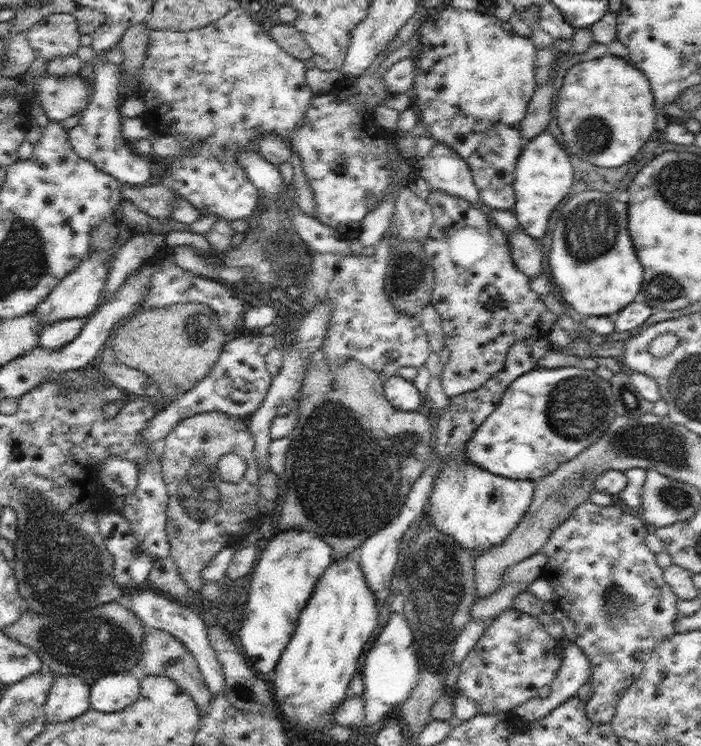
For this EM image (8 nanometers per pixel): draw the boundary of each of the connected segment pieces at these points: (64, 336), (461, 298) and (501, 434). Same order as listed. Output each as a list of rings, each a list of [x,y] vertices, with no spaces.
[[[71,318],[54,321],[52,324],[44,325],[40,332],[38,347],[42,349],[60,349],[64,345],[74,341],[80,334],[86,319]]]
[[[429,187],[429,191],[426,202],[433,212],[434,222],[422,245],[434,270],[431,304],[440,313],[445,346],[450,351],[450,357],[443,365],[441,386],[446,396],[454,397],[482,387],[500,372],[508,349],[517,340],[547,336],[558,315],[549,311],[542,297],[530,288],[529,276],[520,272],[512,260],[508,238],[490,215],[464,197],[434,187]]]
[[[539,366],[537,369],[526,372],[526,374],[523,374],[520,378],[510,383],[510,386],[507,386],[502,401],[500,401],[500,404],[498,404],[494,412],[492,412],[477,429],[477,432],[474,434],[472,441],[467,445],[466,452],[464,453],[466,453],[467,458],[471,462],[474,462],[477,466],[484,468],[488,472],[492,472],[498,476],[506,476],[510,479],[536,482],[538,479],[545,478],[548,474],[555,472],[562,462],[572,460],[572,458],[578,456],[586,446],[595,444],[594,440],[598,441],[605,435],[610,424],[618,416],[615,412],[615,401],[612,399],[611,394],[610,382],[596,375],[594,370],[588,370],[580,366],[566,368],[546,368]]]

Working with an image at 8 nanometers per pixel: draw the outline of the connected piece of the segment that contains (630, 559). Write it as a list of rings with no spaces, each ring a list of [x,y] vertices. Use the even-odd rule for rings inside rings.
[[[588,500],[570,512],[570,516],[552,532],[542,550],[547,563],[543,566],[544,576],[554,589],[552,601],[576,625],[574,644],[590,659],[590,672],[594,696],[586,701],[586,718],[600,726],[611,722],[616,703],[624,689],[632,684],[644,669],[642,654],[658,647],[664,637],[676,635],[674,623],[680,615],[676,607],[679,599],[671,586],[664,580],[664,571],[657,564],[656,555],[648,549],[645,539],[652,528],[640,515],[624,512],[617,503],[599,506]]]

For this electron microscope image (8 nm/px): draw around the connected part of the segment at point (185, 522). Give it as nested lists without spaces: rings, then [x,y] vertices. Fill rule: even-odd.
[[[218,412],[203,413],[181,422],[165,436],[160,444],[162,451],[161,466],[163,479],[169,492],[168,503],[168,523],[166,523],[166,533],[171,546],[170,557],[176,561],[180,575],[184,577],[190,593],[186,601],[202,601],[200,594],[203,586],[202,570],[206,564],[222,550],[228,546],[243,542],[248,535],[259,528],[263,521],[258,511],[258,500],[260,500],[259,482],[259,462],[254,456],[255,439],[248,429],[246,419],[234,418]],[[236,453],[242,456],[246,462],[246,473],[238,484],[226,483],[220,480],[217,465],[222,455]]]

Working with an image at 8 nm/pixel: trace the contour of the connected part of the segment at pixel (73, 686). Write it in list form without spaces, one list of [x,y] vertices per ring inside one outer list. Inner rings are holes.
[[[55,676],[45,702],[45,722],[66,722],[83,715],[90,708],[90,691],[91,686],[78,676]]]

